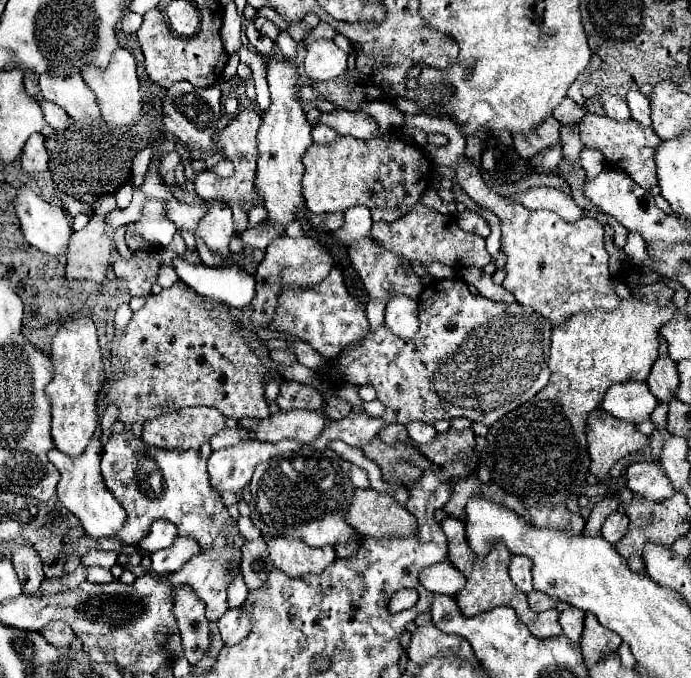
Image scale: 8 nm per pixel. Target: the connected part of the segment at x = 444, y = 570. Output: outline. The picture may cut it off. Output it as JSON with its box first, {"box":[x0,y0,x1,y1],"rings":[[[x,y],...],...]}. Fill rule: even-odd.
{"box":[419,559,465,595],"rings":[[[447,559],[423,569],[419,581],[431,593],[445,593],[445,595],[455,595],[465,587],[465,575],[461,575],[461,571],[457,571]]]}

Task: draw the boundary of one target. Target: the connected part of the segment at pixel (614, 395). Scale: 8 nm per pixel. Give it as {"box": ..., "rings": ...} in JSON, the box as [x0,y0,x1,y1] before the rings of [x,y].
{"box":[601,381,657,423],"rings":[[[625,381],[611,385],[605,393],[601,407],[615,415],[617,419],[629,423],[641,423],[651,417],[657,407],[657,397],[651,395],[647,383],[643,381]]]}

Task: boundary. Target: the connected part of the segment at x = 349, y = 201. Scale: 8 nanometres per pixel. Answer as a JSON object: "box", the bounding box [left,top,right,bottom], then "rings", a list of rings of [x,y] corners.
{"box":[303,131,431,215],"rings":[[[395,131],[373,135],[373,139],[337,137],[329,145],[311,145],[303,155],[303,197],[313,213],[345,211],[355,205],[399,209],[401,215],[421,199],[431,181],[431,161],[415,145],[405,143]]]}

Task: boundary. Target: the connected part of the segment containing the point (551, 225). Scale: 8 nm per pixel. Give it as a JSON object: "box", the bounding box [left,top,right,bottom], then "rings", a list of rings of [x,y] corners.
{"box":[455,159,621,327],"rings":[[[467,159],[457,165],[455,171],[461,189],[475,203],[491,209],[501,219],[501,249],[507,255],[507,277],[503,287],[515,295],[517,303],[533,307],[537,313],[547,317],[553,327],[565,323],[579,311],[613,311],[619,307],[621,299],[615,293],[613,277],[607,269],[603,227],[593,217],[579,219],[577,223],[565,223],[559,219],[559,215],[549,211],[529,211],[519,203],[493,193],[493,189],[489,189],[481,179],[475,165],[471,165]]]}

